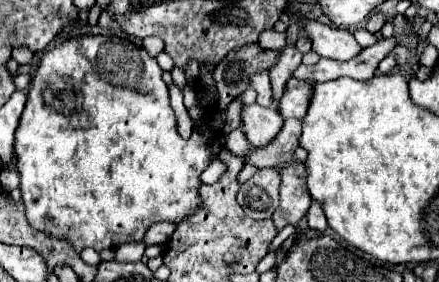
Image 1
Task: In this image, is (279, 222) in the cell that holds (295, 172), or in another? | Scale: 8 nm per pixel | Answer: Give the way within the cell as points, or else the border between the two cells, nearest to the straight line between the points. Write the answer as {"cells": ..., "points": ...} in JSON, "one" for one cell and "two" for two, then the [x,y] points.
{"cells":"one","points":[[287,197]]}

